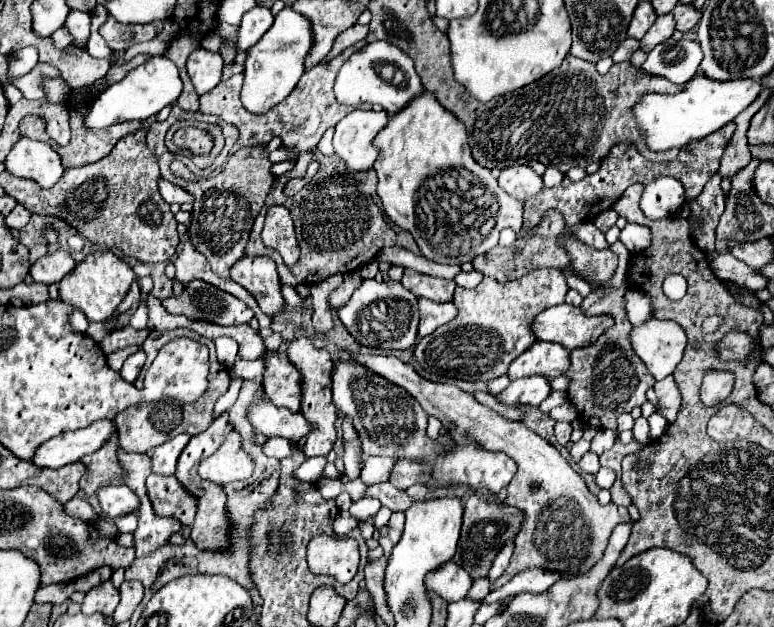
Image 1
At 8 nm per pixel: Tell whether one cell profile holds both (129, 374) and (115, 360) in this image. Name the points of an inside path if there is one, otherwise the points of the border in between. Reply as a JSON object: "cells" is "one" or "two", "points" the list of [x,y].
{"cells":"two","points":[[119,371],[122,369],[123,363],[132,354],[135,354],[137,352],[137,348]]}

